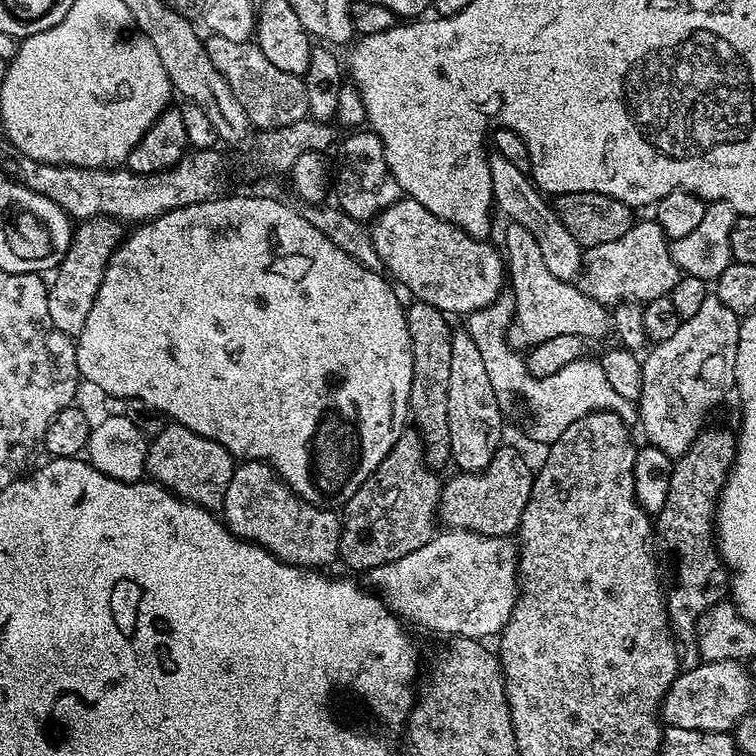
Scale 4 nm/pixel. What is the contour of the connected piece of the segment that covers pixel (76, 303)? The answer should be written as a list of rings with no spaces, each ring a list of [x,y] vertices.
[[[92,216],[75,225],[76,233],[60,260],[60,269],[48,284],[50,318],[54,326],[58,326],[58,330],[67,336],[79,337],[82,326],[86,326],[86,318],[90,314],[90,306],[94,306],[94,298],[98,294],[98,286],[102,284],[106,266],[126,235],[123,226],[119,219],[110,216]]]

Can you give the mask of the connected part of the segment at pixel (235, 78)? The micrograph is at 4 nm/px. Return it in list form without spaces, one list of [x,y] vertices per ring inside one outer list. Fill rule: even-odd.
[[[209,35],[204,40],[204,52],[210,54],[210,62],[226,78],[234,98],[242,102],[242,110],[246,110],[249,121],[257,124],[257,129],[271,130],[275,127],[290,126],[294,122],[308,116],[308,103],[303,79],[297,73],[283,72],[262,54],[255,42],[234,42],[220,36]]]

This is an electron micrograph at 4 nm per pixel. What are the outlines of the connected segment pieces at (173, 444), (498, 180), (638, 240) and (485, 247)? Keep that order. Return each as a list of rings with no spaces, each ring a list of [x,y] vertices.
[[[175,422],[165,425],[156,437],[151,437],[144,463],[145,473],[173,496],[189,500],[199,508],[223,509],[226,486],[230,486],[232,477],[234,457],[218,442],[202,438],[202,434],[194,434],[194,430],[186,426]]]
[[[489,151],[487,155],[495,211],[497,213],[505,212],[511,223],[520,224],[535,235],[536,246],[542,250],[542,258],[546,262],[550,274],[554,274],[554,278],[559,280],[572,278],[580,266],[582,268],[582,264],[581,261],[579,264],[576,260],[572,260],[568,264],[568,254],[580,254],[582,249],[578,241],[570,234],[570,230],[566,230],[566,226],[562,226],[555,207],[549,201],[548,204],[544,201],[547,199],[533,184],[531,175],[525,169],[514,166],[514,162],[510,162],[510,158],[506,158],[498,151]]]
[[[652,218],[637,219],[622,238],[589,248],[586,256],[587,268],[598,274],[598,287],[592,290],[593,295],[605,306],[662,298],[672,293],[682,275],[672,258],[668,237]]]
[[[407,198],[393,200],[371,221],[370,235],[383,271],[397,285],[400,283],[412,298],[434,306],[439,312],[451,314],[451,312],[472,312],[475,308],[484,308],[499,294],[500,287],[505,287],[506,264],[501,253],[499,251],[496,253],[491,248],[491,243],[475,240],[470,234],[455,228],[450,222],[430,214],[426,206],[413,200]]]

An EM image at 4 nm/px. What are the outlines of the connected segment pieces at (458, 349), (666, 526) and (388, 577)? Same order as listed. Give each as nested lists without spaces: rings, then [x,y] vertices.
[[[455,333],[452,336],[450,377],[447,386],[449,405],[447,429],[450,431],[452,460],[457,464],[457,469],[463,472],[480,472],[489,464],[491,460],[489,452],[492,448],[490,436],[496,440],[502,434],[500,430],[502,414],[498,400],[499,395],[490,384],[477,344],[469,333]]]
[[[705,427],[680,456],[675,457],[670,478],[670,494],[666,506],[655,513],[654,532],[659,543],[676,555],[676,585],[666,592],[669,609],[674,610],[671,621],[681,669],[697,668],[702,663],[696,649],[696,622],[711,604],[721,603],[726,596],[730,573],[724,567],[714,547],[714,513],[721,488],[736,456],[736,436],[720,428]]]
[[[461,528],[440,530],[430,542],[426,542],[426,546],[418,546],[418,550],[406,554],[406,558],[371,568],[366,573],[366,580],[397,616],[414,620],[432,632],[445,632],[448,638],[465,636],[483,641],[484,636],[495,637],[503,630],[516,605],[517,555],[515,543],[506,536],[479,536]]]

